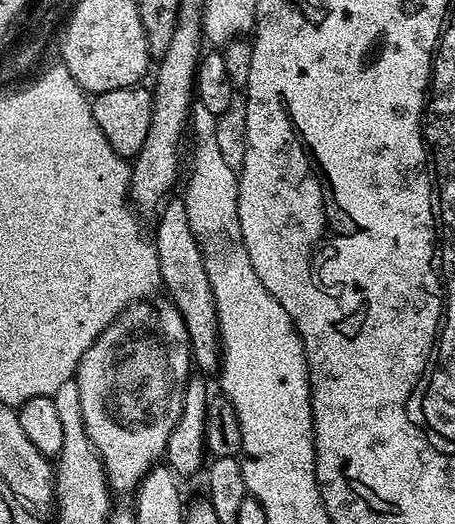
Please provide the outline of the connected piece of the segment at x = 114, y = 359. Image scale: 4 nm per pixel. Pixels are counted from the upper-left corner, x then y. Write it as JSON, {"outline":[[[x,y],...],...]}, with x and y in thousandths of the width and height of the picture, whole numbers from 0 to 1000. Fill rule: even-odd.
{"outline":[[[305,576],[273,590],[248,615],[202,653],[202,660],[176,683],[167,712],[176,744],[176,790],[185,790],[185,813],[202,851],[224,872],[233,920],[244,941],[292,941],[303,922],[330,895],[363,872],[369,836],[396,805],[404,782],[409,733],[422,716],[422,681],[415,634],[389,584],[376,576],[338,580]]]}

